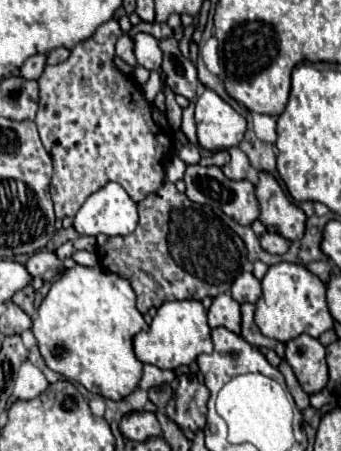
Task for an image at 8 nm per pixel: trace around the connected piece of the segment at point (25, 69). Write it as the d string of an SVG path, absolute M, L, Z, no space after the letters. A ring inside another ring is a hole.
M32 55L30 59L26 59L26 63L20 69L20 75L24 79L38 79L40 73L44 71L44 55Z

